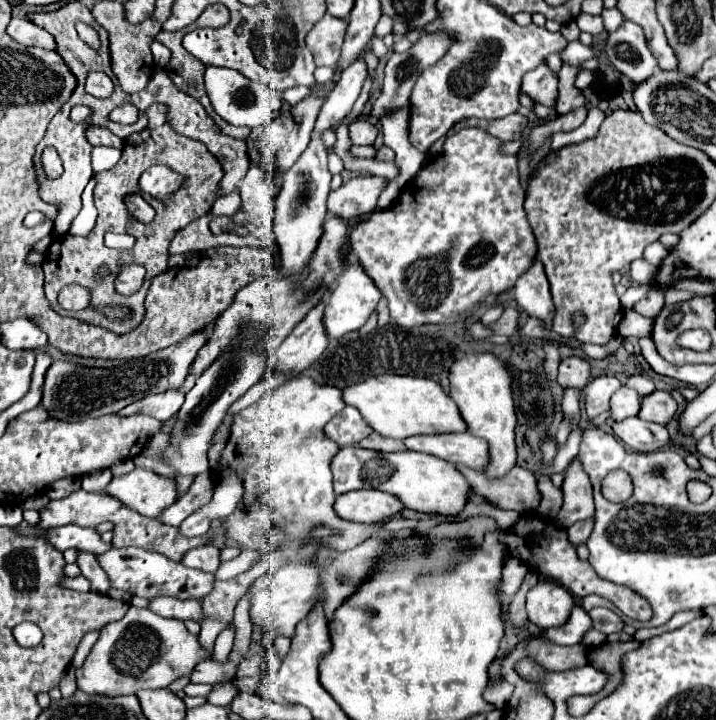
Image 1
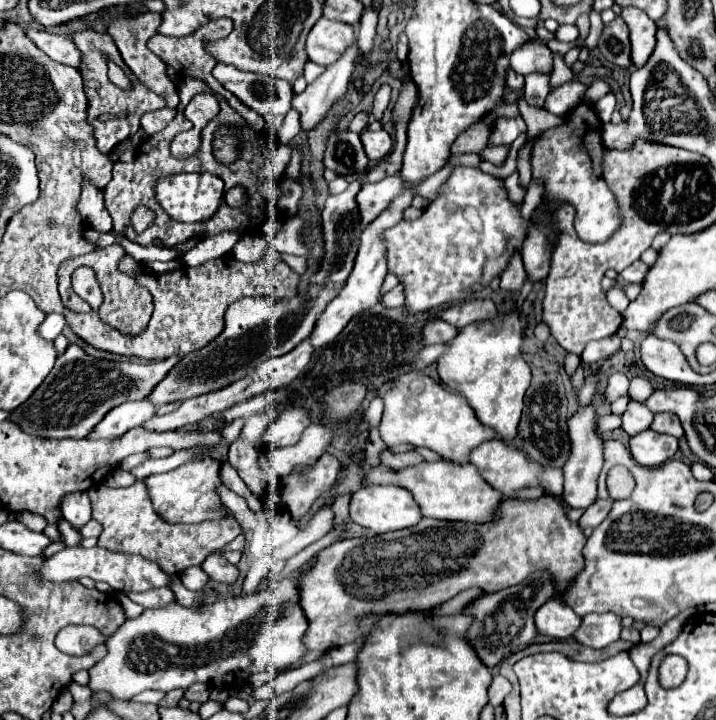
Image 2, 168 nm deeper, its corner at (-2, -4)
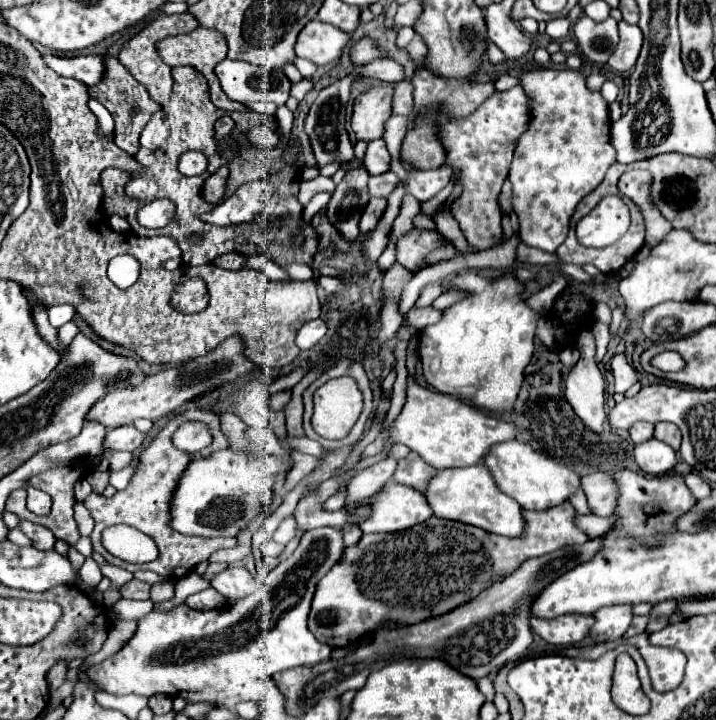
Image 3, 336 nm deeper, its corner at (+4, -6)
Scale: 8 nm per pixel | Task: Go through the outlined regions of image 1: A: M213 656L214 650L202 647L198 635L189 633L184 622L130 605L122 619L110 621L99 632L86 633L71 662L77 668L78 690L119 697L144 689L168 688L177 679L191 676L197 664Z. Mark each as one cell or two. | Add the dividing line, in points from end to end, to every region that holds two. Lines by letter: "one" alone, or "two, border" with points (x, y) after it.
A: two, border (100, 631), (83, 664), (77, 669)

